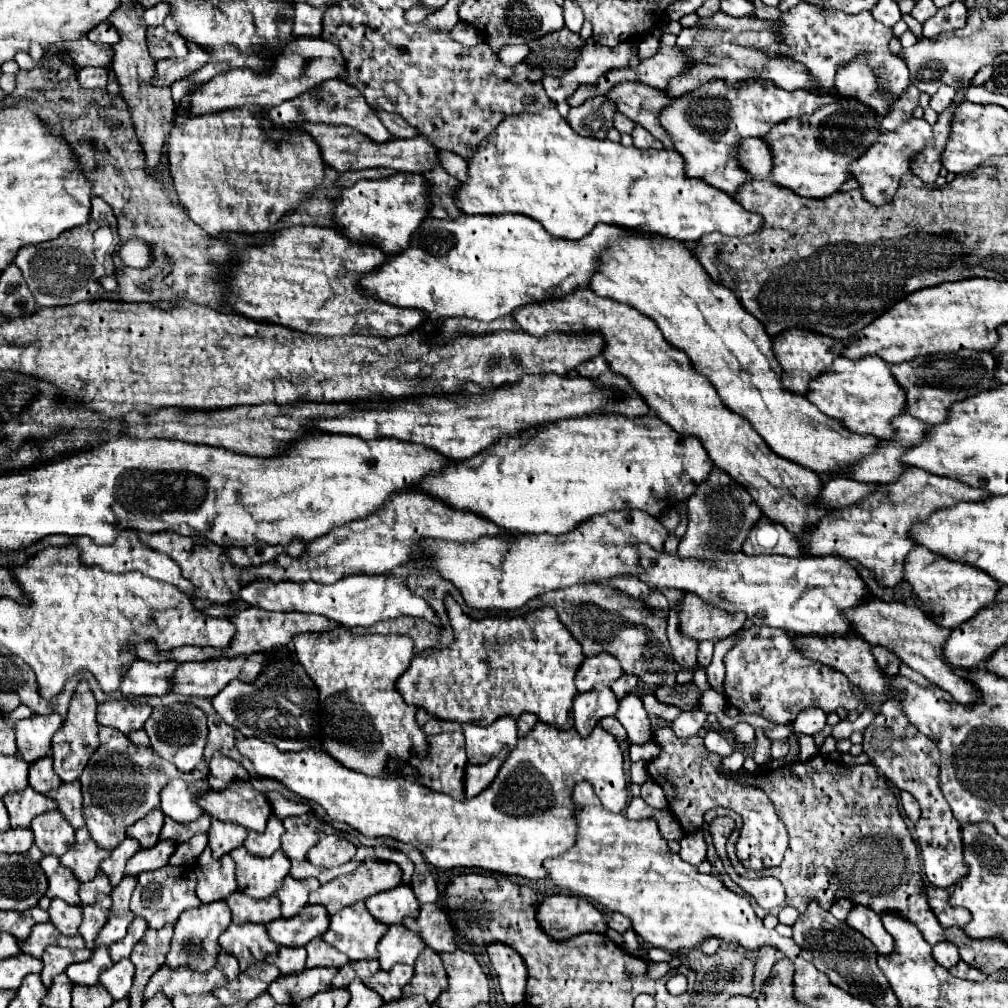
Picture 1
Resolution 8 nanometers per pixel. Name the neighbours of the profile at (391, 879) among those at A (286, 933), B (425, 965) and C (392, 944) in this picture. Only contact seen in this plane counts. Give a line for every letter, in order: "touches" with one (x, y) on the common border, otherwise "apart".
A: touches (322, 905)
B: apart
C: apart

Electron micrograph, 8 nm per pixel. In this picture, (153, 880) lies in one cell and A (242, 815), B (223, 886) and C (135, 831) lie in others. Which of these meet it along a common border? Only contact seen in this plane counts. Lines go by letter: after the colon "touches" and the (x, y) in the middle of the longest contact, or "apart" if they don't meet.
A: apart
B: touches (195, 885)
C: apart

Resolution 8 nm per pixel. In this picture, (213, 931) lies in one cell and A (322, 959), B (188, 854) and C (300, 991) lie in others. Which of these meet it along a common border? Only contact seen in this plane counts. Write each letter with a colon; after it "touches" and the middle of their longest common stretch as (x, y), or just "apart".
A: apart
B: apart
C: apart

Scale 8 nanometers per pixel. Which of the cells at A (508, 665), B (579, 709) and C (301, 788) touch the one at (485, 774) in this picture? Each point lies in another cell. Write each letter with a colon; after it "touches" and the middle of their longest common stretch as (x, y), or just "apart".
A: apart
B: apart
C: touches (491, 781)

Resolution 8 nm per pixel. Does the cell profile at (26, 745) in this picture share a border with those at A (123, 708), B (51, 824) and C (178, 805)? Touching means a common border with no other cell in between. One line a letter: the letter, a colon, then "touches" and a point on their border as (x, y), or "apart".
A: apart
B: apart
C: apart

